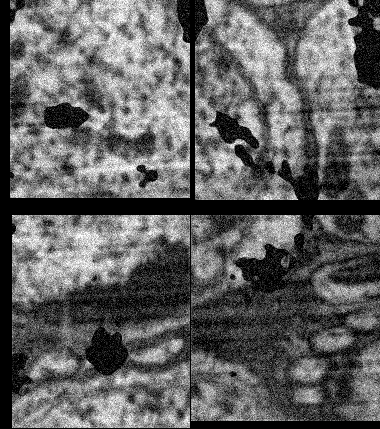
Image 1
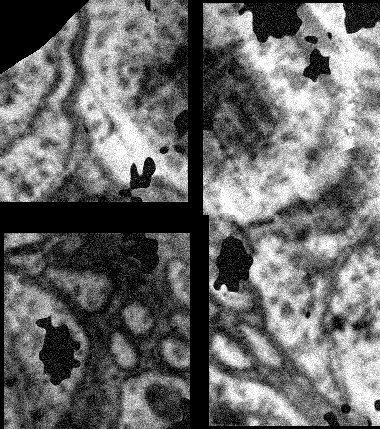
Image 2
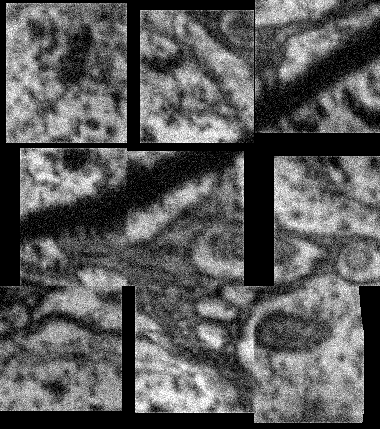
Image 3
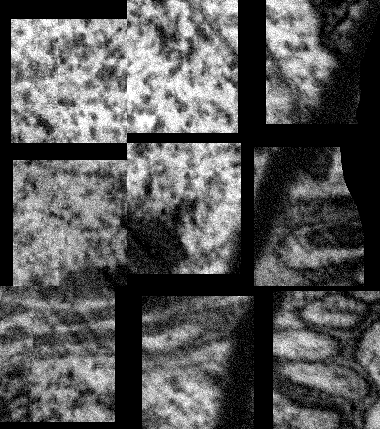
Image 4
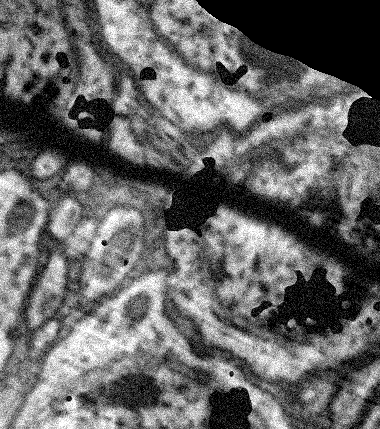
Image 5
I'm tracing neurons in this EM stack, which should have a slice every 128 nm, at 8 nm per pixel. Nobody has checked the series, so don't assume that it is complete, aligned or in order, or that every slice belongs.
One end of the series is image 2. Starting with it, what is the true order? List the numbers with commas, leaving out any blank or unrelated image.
2, 5, 3, 1, 4

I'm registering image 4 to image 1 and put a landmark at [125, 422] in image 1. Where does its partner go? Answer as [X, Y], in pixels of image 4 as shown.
[94, 386]

